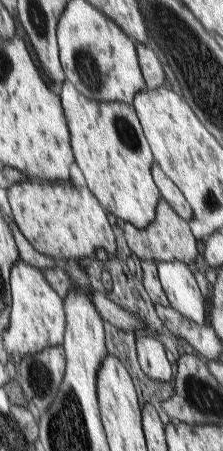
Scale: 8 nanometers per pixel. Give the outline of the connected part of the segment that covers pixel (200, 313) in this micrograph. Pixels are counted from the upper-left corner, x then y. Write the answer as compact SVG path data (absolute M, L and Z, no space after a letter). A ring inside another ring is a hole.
M181 261L155 263L158 263L157 276L168 300L168 306L182 317L187 317L190 321L203 325L205 304L188 265Z

